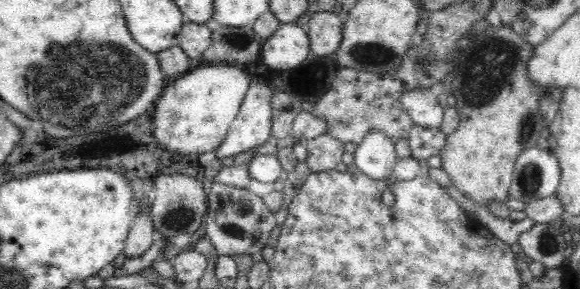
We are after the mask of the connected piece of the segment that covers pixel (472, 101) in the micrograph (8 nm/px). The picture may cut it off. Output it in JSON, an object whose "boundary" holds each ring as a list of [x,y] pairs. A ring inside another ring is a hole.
{"boundary":[[[507,25],[485,27],[487,29],[481,29],[481,33],[472,33],[467,38],[469,41],[465,41],[469,45],[460,49],[456,55],[451,91],[455,97],[455,109],[459,112],[460,123],[457,130],[447,136],[445,147],[439,155],[442,168],[450,176],[451,185],[483,206],[491,202],[507,201],[517,157],[525,149],[536,147],[541,139],[541,131],[545,129],[545,119],[540,109],[540,101],[545,92],[527,74],[534,45],[526,42]]]}

